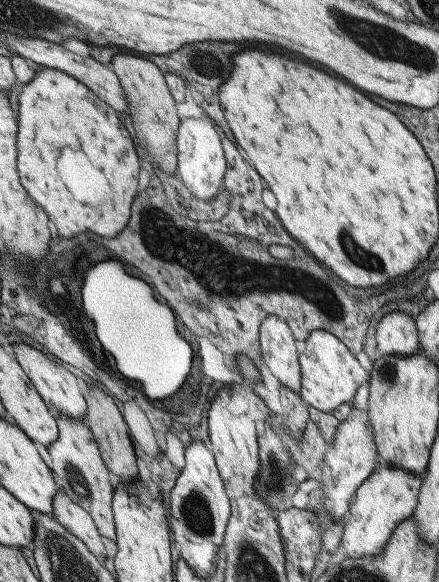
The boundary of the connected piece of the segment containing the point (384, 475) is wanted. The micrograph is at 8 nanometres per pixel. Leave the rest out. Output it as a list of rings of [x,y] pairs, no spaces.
[[[378,460],[373,475],[357,487],[354,502],[342,519],[343,532],[339,546],[344,549],[348,558],[356,559],[381,553],[392,537],[393,530],[406,518],[412,517],[422,479],[423,475],[414,475],[410,471],[390,467],[386,460]]]

